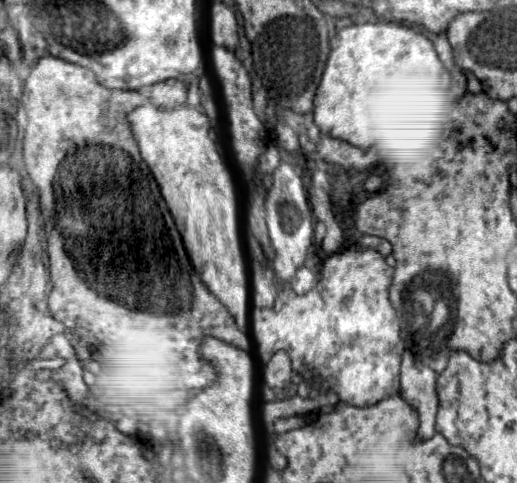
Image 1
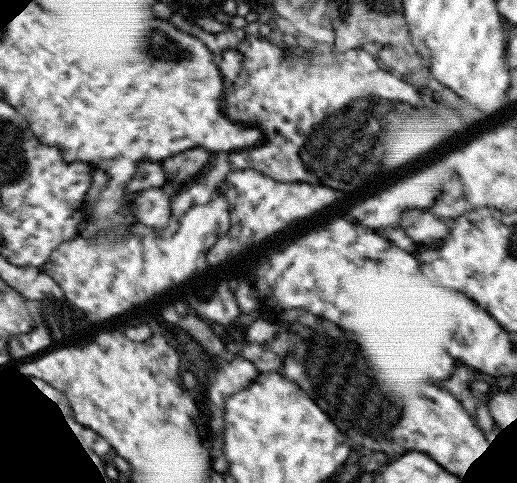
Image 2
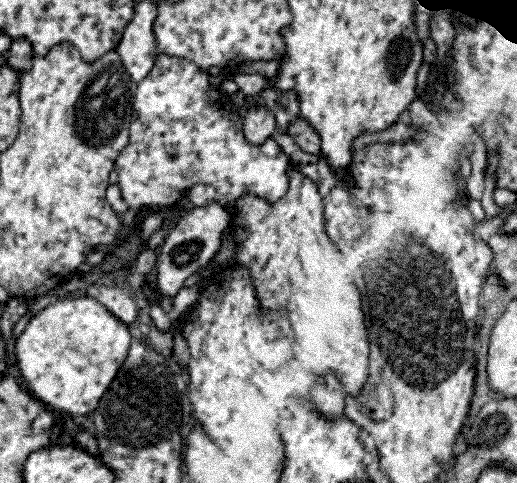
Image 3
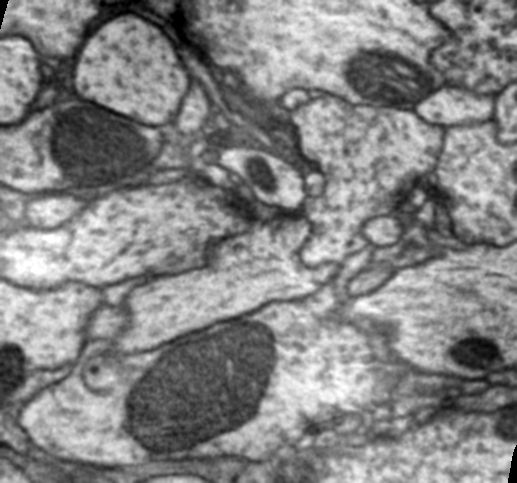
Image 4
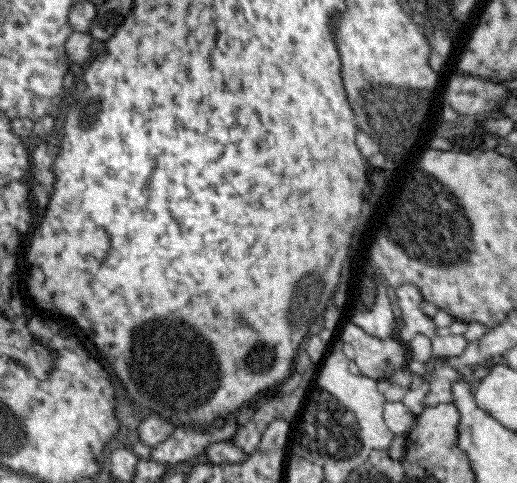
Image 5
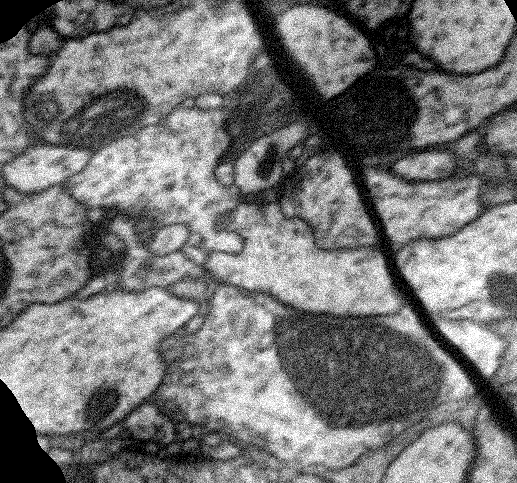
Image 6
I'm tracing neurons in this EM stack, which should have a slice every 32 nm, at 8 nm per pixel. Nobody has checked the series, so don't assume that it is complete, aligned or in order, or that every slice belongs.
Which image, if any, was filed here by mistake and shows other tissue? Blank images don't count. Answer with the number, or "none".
5

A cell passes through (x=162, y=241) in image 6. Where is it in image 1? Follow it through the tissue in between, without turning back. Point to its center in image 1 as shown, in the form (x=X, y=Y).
(x=278, y=370)

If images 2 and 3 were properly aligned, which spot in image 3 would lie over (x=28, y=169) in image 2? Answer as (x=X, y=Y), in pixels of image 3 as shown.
(x=258, y=0)

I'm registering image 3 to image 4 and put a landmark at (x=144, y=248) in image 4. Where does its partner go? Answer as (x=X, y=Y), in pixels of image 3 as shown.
(x=258, y=368)

